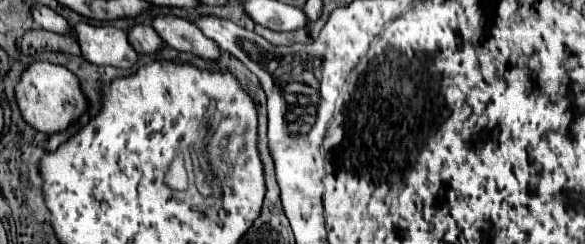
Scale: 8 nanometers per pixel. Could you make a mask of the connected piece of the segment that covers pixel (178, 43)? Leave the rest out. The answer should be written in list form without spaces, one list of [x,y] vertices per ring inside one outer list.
[[[158,16],[154,18],[152,26],[160,38],[178,52],[190,52],[212,62],[216,62],[222,54],[222,50],[218,50],[218,44],[214,44],[214,40],[208,36],[202,36],[202,30],[198,30],[198,26],[188,20],[176,16]]]

